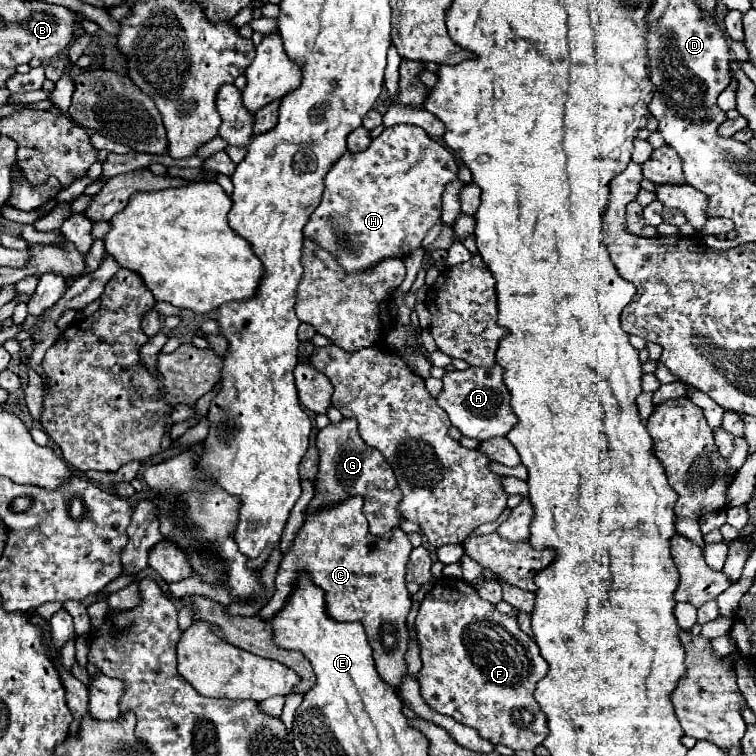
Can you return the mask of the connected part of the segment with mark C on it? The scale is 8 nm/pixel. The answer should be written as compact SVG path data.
M351 498L343 502L343 506L333 506L331 510L321 510L305 518L291 550L279 564L275 578L277 590L257 616L261 620L271 620L279 608L285 606L297 578L307 572L311 582L325 590L325 610L333 620L363 624L381 680L399 692L401 680L407 676L405 652L409 646L409 632L405 628L405 616L411 608L411 594L405 586L405 572L413 548L407 534L399 528L393 530L391 540L369 534L361 508L363 498Z

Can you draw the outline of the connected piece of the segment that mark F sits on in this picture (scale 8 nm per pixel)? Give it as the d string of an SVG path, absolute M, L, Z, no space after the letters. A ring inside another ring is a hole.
M443 576L421 602L415 628L423 660L419 686L429 708L451 716L459 724L475 728L479 736L491 744L503 744L513 750L535 750L543 744L549 734L547 716L535 702L533 690L547 674L547 662L541 658L539 646L519 628L515 616L501 614L493 608L493 604L483 602L465 580Z

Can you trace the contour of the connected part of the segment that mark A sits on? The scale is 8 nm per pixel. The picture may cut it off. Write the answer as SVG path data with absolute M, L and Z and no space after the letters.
M499 364L483 368L453 370L443 376L443 390L437 396L439 406L449 414L451 426L455 426L463 436L489 440L495 436L507 436L511 426L515 426L517 416L509 404L509 390L503 384L503 368Z

